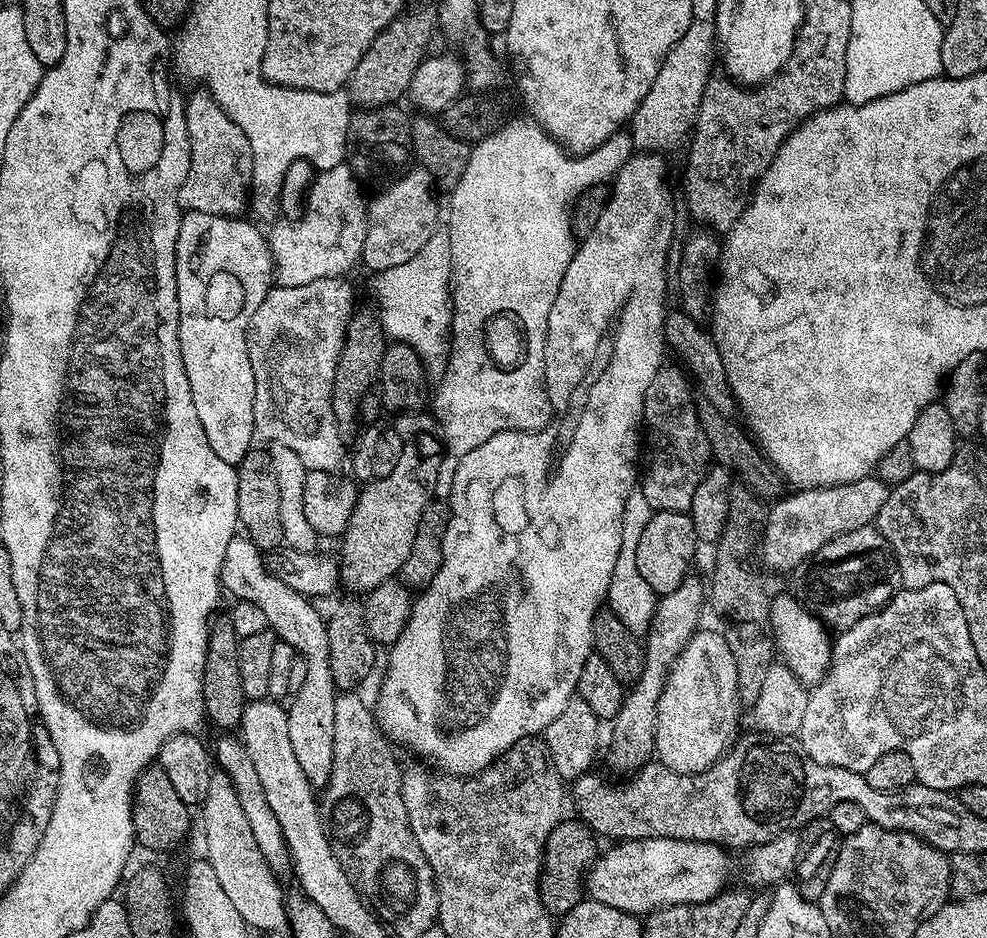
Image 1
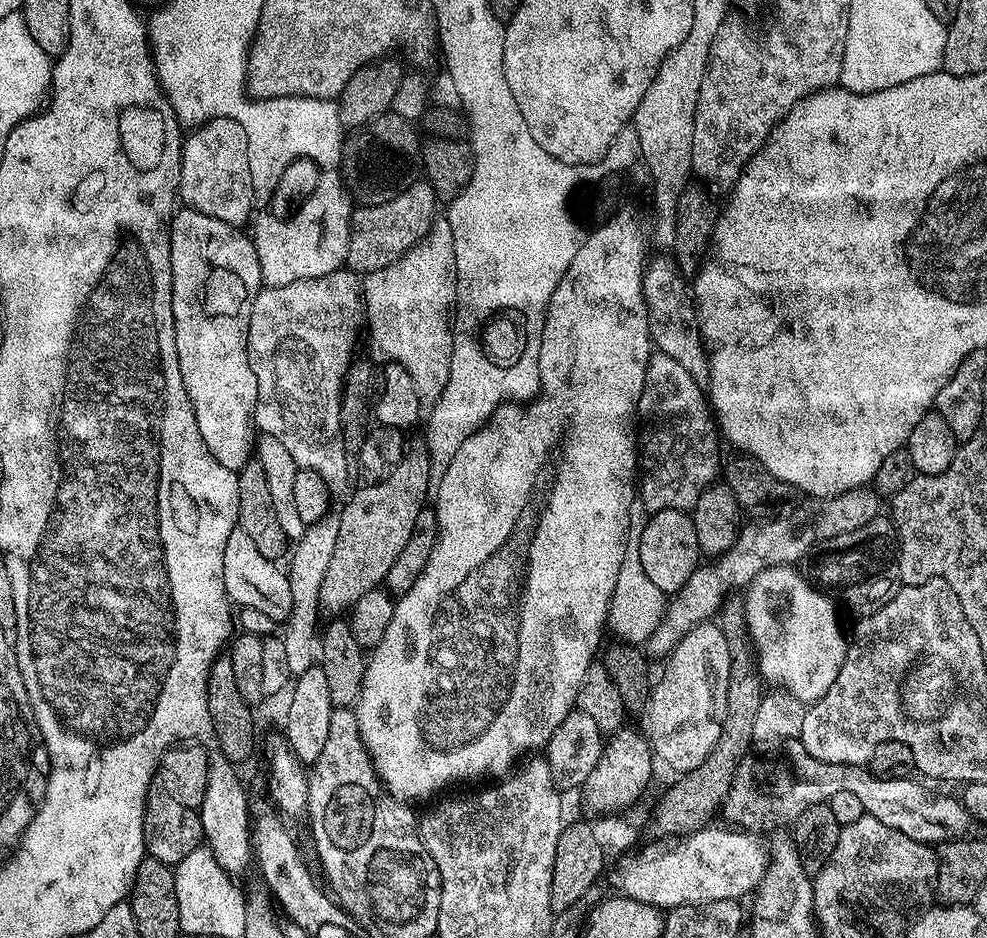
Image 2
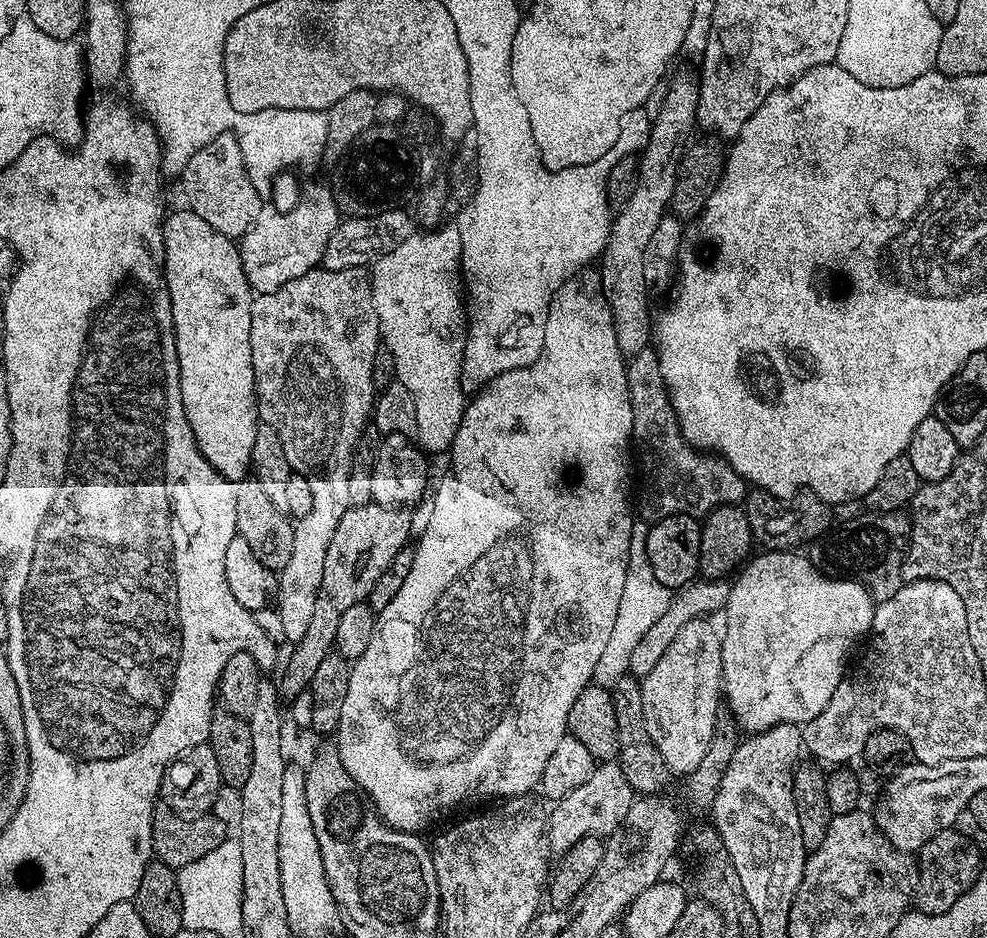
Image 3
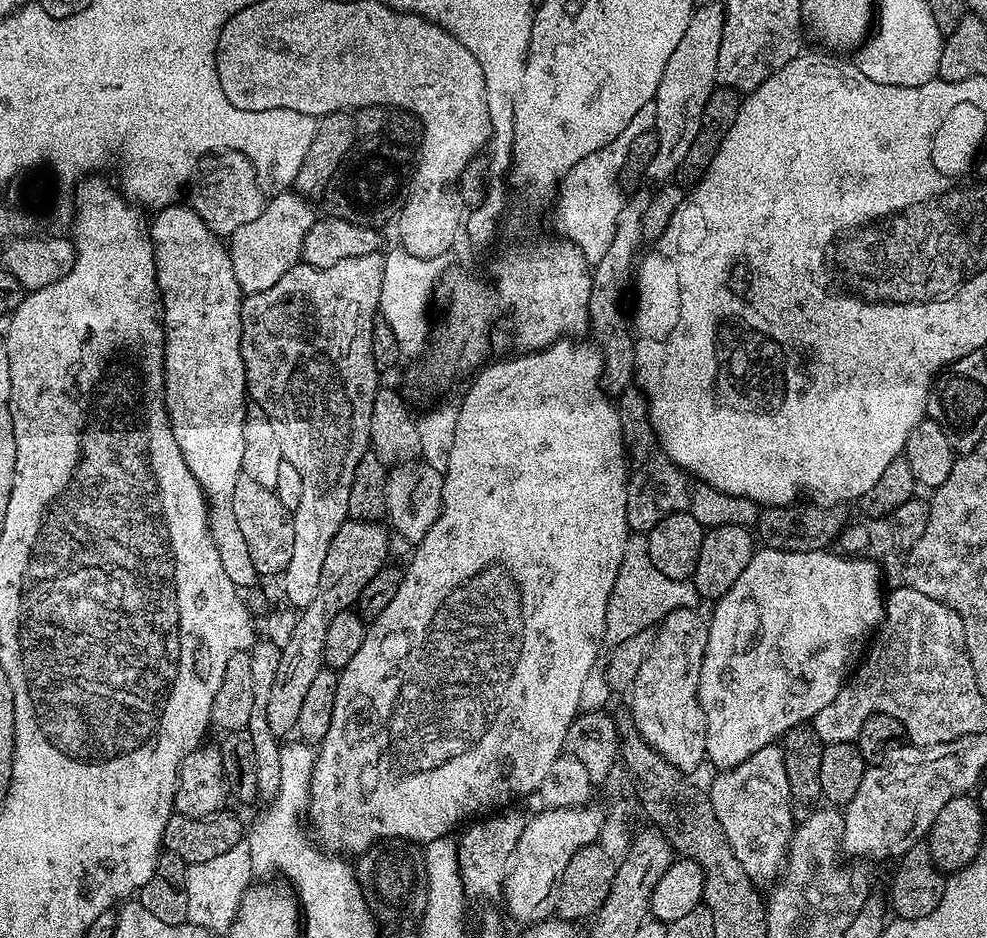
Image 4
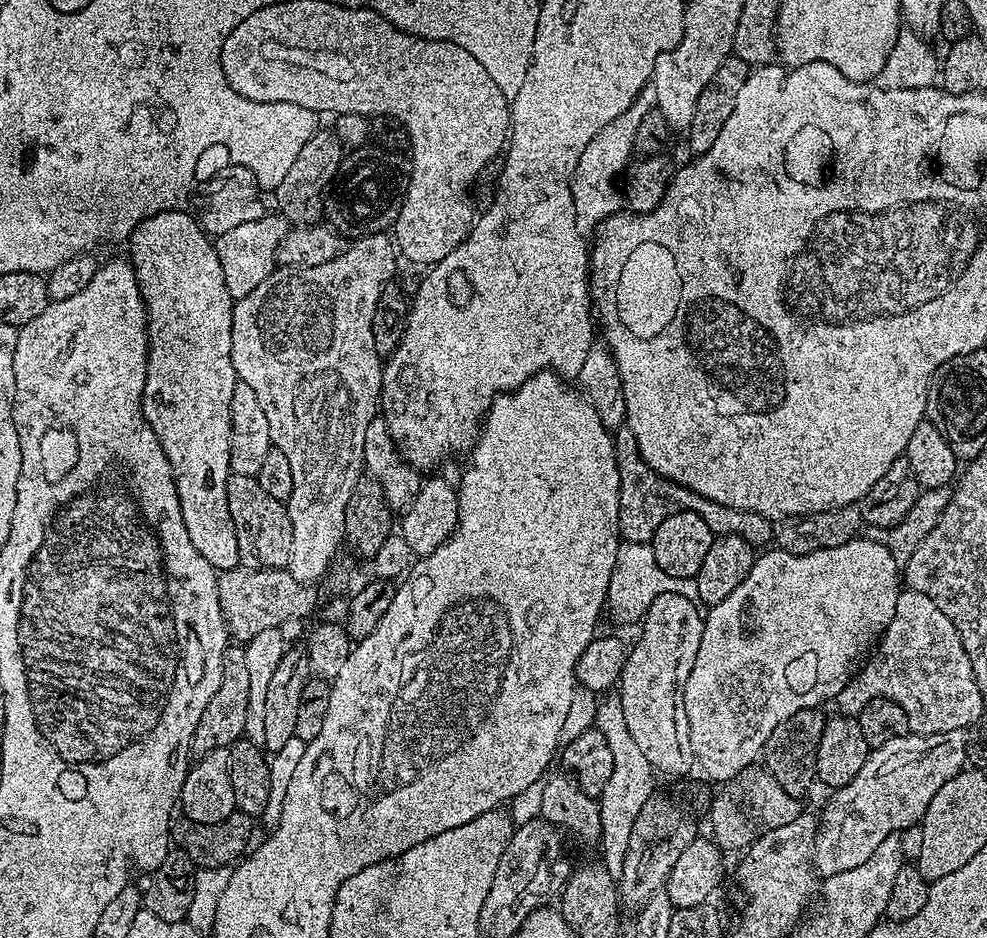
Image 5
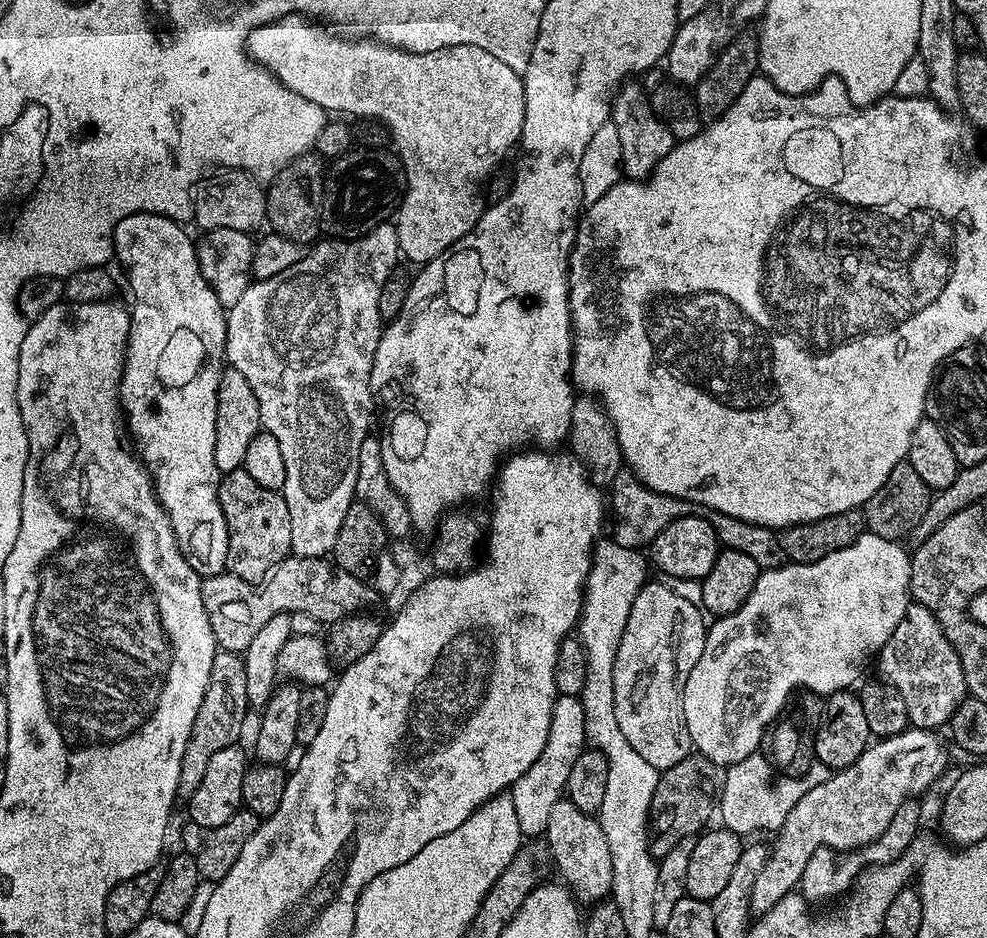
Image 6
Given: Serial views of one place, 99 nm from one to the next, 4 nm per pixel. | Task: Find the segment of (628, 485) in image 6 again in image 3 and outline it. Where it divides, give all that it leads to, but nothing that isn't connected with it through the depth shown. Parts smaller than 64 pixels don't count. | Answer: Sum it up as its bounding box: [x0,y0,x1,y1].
[627,347,750,522]

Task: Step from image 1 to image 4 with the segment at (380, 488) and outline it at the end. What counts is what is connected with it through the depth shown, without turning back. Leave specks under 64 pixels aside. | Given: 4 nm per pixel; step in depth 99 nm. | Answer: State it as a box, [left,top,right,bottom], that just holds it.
[266,519,390,738]

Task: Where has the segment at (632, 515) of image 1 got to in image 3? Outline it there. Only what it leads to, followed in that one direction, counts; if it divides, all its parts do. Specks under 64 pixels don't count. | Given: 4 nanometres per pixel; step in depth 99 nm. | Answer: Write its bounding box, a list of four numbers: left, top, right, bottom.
[593,522,674,690]

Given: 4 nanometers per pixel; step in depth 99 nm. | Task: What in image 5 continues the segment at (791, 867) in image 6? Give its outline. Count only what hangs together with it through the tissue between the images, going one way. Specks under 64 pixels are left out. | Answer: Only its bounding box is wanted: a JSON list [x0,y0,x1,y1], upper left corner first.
[816,730,966,872]

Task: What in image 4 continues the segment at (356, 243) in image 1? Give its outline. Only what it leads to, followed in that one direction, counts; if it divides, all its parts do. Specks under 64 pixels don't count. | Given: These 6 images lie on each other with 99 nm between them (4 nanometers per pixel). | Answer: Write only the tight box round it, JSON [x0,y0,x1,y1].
[227,191,318,294]

